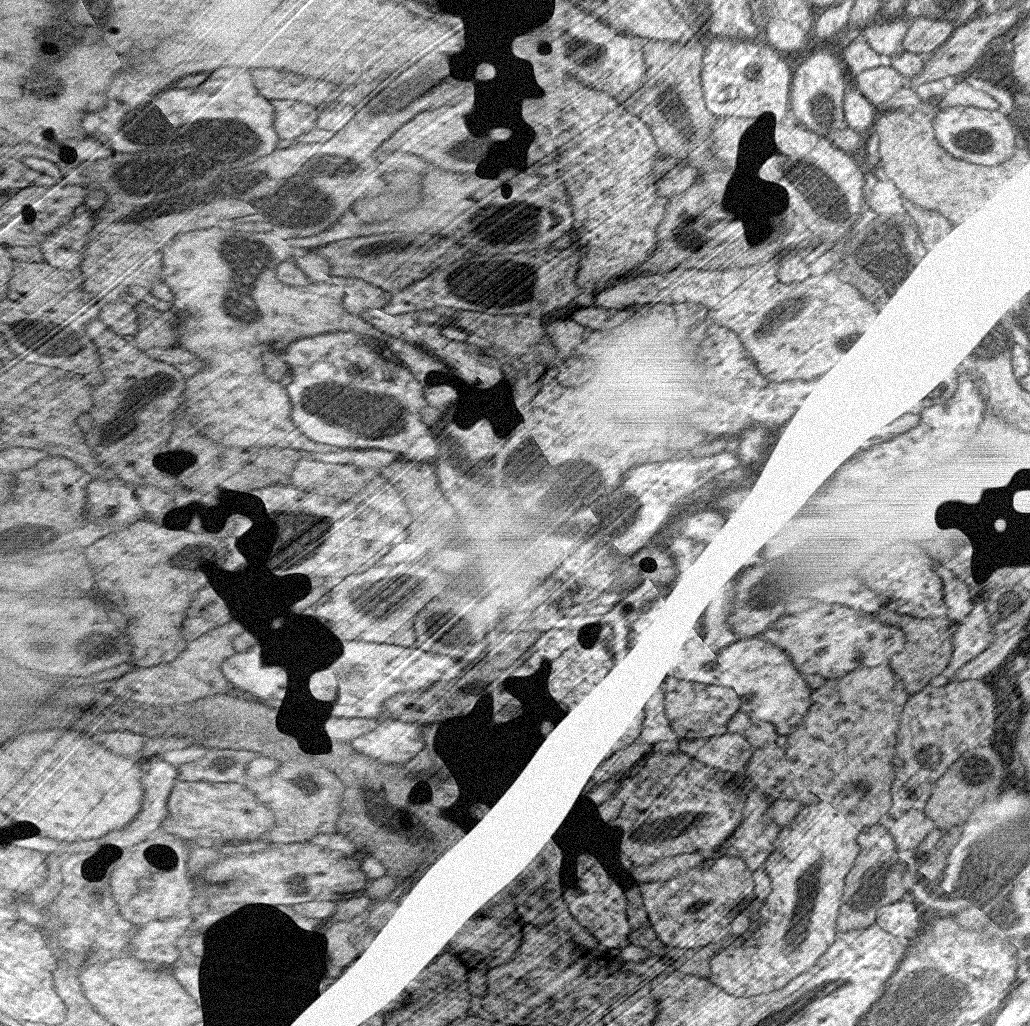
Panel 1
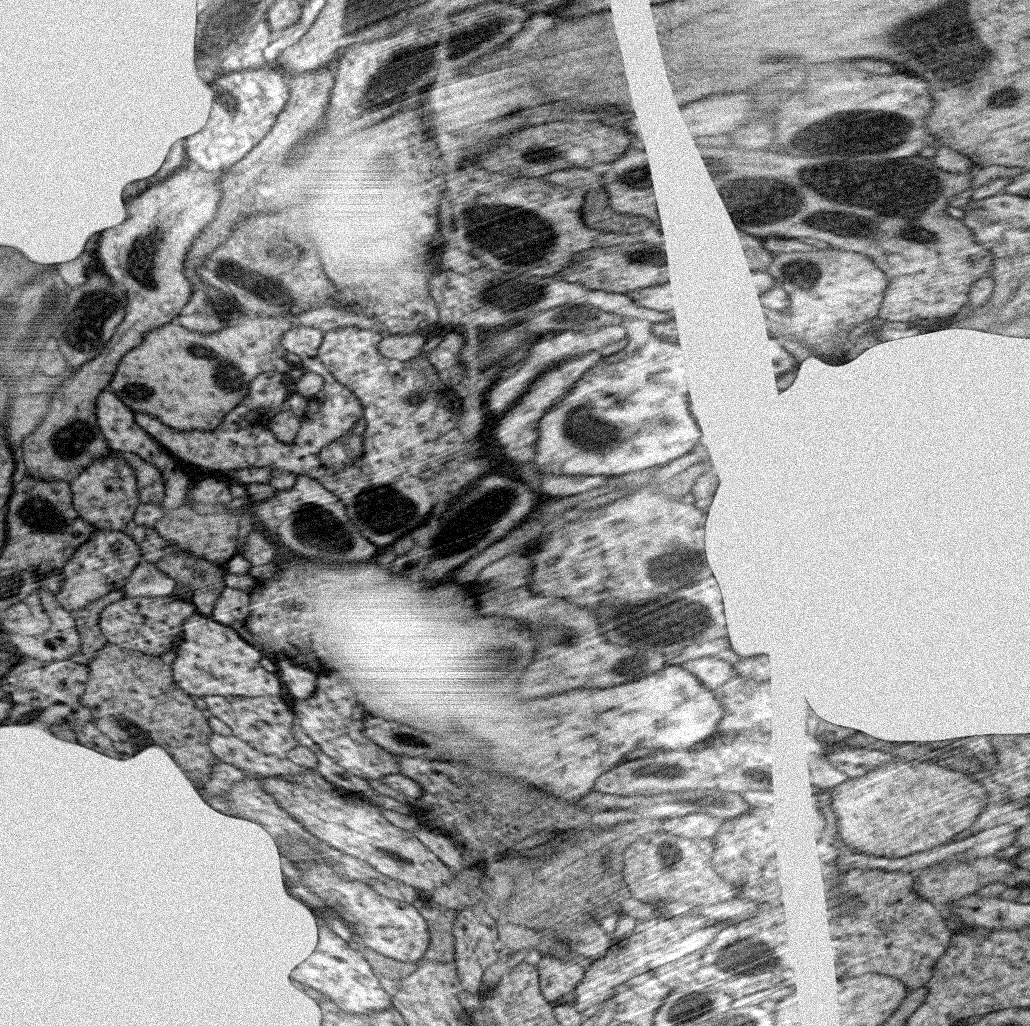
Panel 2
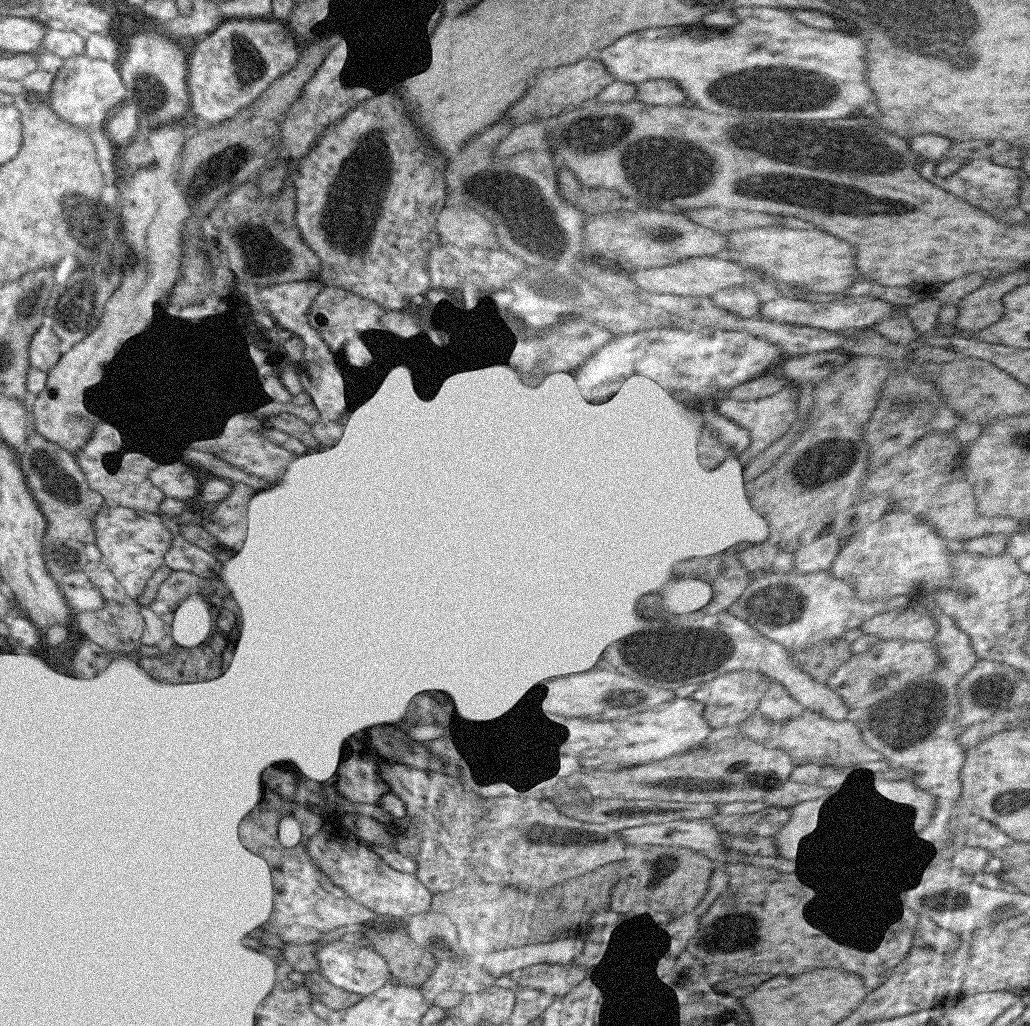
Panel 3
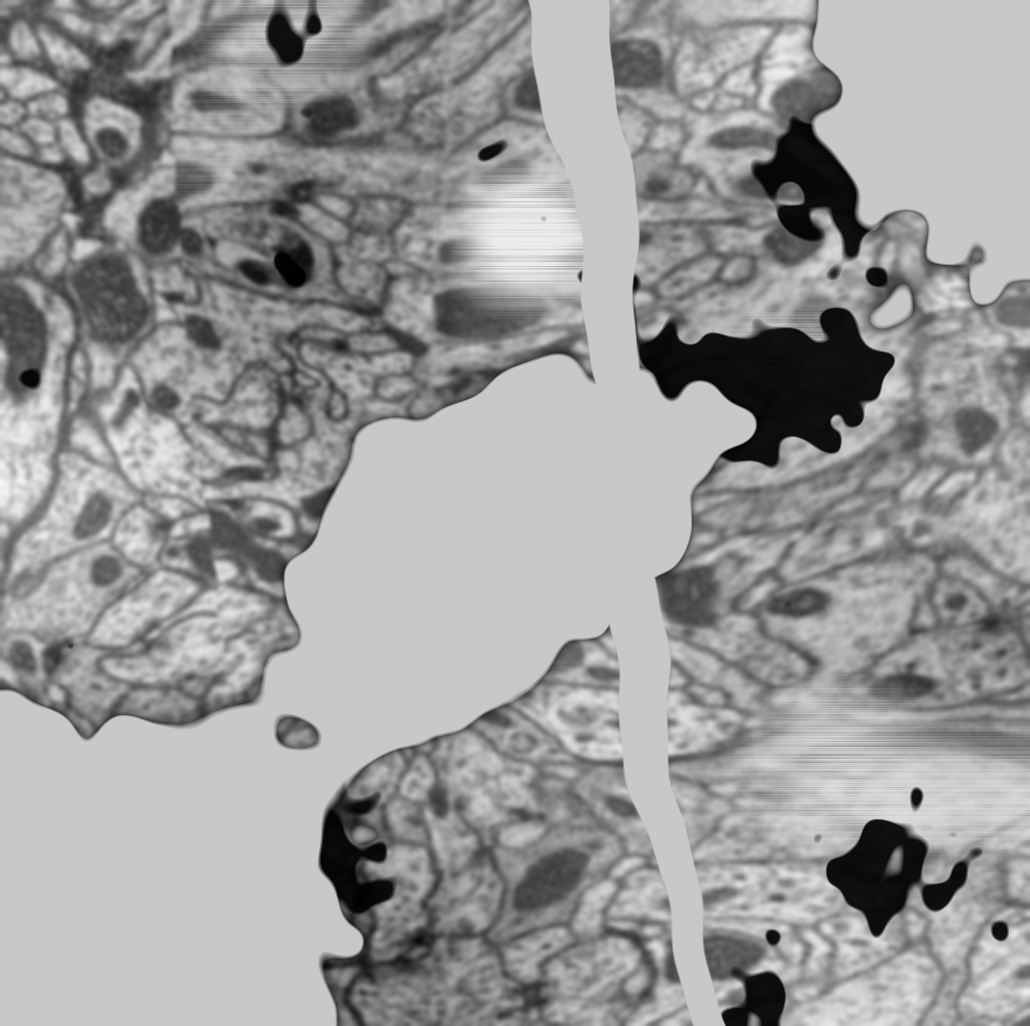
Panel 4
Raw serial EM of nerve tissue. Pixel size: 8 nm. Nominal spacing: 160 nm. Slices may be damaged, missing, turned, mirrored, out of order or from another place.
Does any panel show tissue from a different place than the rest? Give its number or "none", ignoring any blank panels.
none

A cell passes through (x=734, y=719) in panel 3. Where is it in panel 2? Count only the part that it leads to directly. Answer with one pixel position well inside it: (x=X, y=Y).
(x=713, y=673)

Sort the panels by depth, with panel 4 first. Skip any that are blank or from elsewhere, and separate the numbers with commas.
4, 1, 2, 3

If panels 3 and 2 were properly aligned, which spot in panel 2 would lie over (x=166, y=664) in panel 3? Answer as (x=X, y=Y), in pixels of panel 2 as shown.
(x=109, y=673)

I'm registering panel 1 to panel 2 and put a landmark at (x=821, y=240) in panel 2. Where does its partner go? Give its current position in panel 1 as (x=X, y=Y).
(x=224, y=227)

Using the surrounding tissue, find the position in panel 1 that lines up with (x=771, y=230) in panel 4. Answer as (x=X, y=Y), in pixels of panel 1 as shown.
(x=253, y=232)

